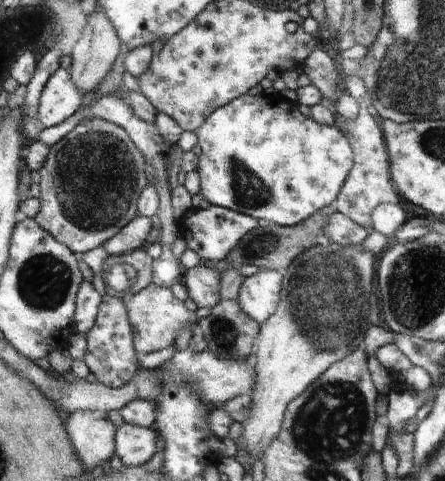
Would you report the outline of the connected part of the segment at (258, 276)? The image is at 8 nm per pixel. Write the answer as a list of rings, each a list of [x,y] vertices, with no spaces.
[[[264,269],[242,280],[237,302],[260,326],[277,312],[282,301],[283,280],[281,272]]]

